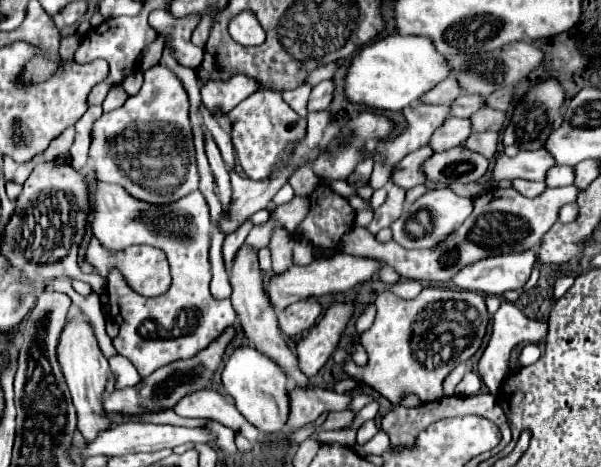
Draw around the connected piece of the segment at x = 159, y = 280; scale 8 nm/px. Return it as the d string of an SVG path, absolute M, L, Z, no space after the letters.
M93 237L87 249L87 261L93 263L101 275L109 273L109 265L121 265L121 271L129 277L129 285L147 297L155 297L169 287L165 253L149 245L135 245L125 249L125 253L109 253L107 249L101 249L101 243Z

